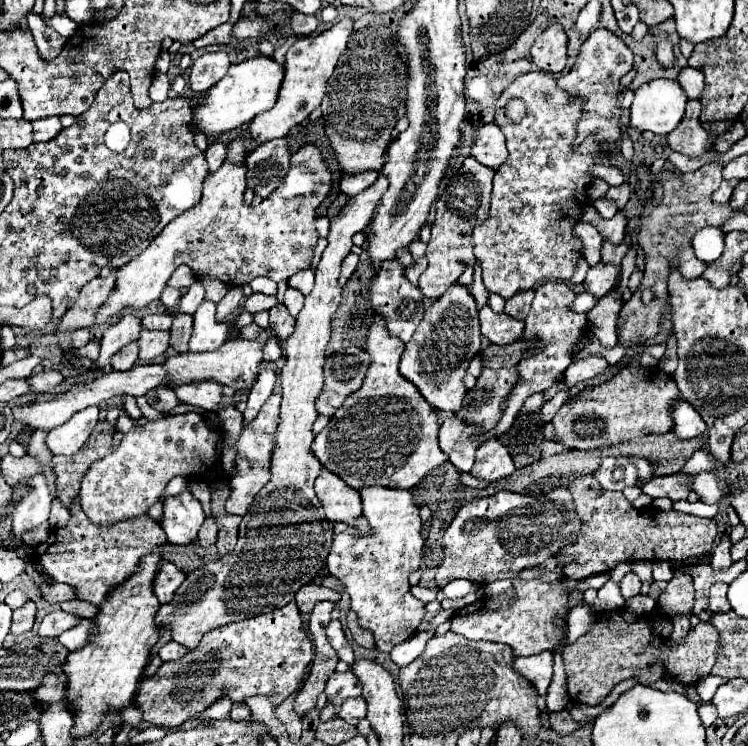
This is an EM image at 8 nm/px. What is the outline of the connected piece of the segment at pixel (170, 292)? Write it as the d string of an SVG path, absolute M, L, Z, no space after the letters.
M165 287L165 291L163 291L163 295L161 295L161 303L165 305L165 307L175 307L177 305L177 301L179 301L179 297L181 297L181 293L177 291L177 289L173 289L173 287Z

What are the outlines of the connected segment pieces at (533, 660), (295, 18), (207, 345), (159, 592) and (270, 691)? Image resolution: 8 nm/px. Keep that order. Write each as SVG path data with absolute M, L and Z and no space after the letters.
M541 651L529 657L517 657L513 665L523 677L527 677L537 687L541 697L547 697L547 689L553 679L553 653L551 651Z
M295 11L295 13L291 15L291 19L289 19L291 31L293 31L295 35L309 35L311 31L315 31L317 23L319 23L319 21L317 21L315 15L305 15L305 13L299 13L299 11Z
M203 301L193 315L193 333L189 339L189 351L215 351L227 339L229 325L215 321L215 303Z
M161 561L159 571L155 575L153 581L153 593L161 603L169 603L173 599L175 589L185 581L185 573L181 569L177 569L173 563L169 561Z
M291 601L267 615L205 633L201 643L183 659L163 663L155 675L141 679L137 705L145 721L165 729L183 725L189 717L203 713L221 697L229 697L235 704L245 703L253 695L265 695L271 703L279 705L299 689L311 659L313 643L303 627L295 601Z

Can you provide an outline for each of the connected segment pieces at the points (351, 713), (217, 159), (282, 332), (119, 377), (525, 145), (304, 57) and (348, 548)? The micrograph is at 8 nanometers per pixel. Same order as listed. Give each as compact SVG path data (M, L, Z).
M363 697L347 699L347 703L343 703L341 713L339 713L339 717L351 725L357 725L361 719L365 719L365 715L367 715L367 703Z
M215 139L213 143L209 143L205 155L207 155L207 163L209 163L209 173L219 169L219 165L225 161L225 153L227 153L227 143Z
M275 305L271 311L269 311L269 315L271 315L271 323L275 325L275 335L277 335L277 339L287 339L287 335L291 335L291 331L293 331L293 327L295 327L295 319L291 317L291 313L287 311L287 307L285 305Z
M141 365L141 367L133 367L129 371L112 371L107 373L105 377L99 377L91 383L85 383L85 385L73 385L69 391L65 393L35 393L31 395L31 401L25 403L25 405L17 405L13 407L13 417L15 421L23 423L25 427L37 431L51 431L63 423L67 423L77 411L89 407L89 405L103 405L103 401L109 401L111 397L117 397L117 395L131 395L131 397L143 396L153 389L153 387L159 387L161 385L161 365Z
M523 73L499 95L495 123L507 139L509 157L495 171L489 217L473 227L475 257L481 261L483 283L489 293L499 293L503 299L509 299L517 291L531 289L543 279L571 279L575 263L581 257L581 243L573 235L573 225L583 213L585 187L591 181L589 167L609 151L609 147L599 147L593 139L583 141L575 151L571 151L571 143L575 139L575 123L579 117L581 101L569 97L565 91L559 91L557 79L551 73Z
M343 17L341 21L337 21L333 25L333 29L327 29L327 31L315 35L315 37L301 39L287 51L285 79L283 79L283 87L279 91L279 99L277 99L275 107L271 107L269 111L259 113L253 119L253 123L249 125L251 137L255 141L265 143L265 141L271 141L271 139L285 137L295 125L299 125L303 119L307 119L309 113L321 105L327 81L333 75L333 69L335 69L341 53L345 51L351 35L355 33L353 23L355 23L353 19Z
M379 485L363 487L359 493L371 533L365 537L345 533L335 535L327 557L327 569L345 585L345 591L351 597L351 609L359 617L359 627L373 633L379 651L389 653L417 631L417 625L425 615L423 603L409 591L409 573L421 565L423 525L413 495Z

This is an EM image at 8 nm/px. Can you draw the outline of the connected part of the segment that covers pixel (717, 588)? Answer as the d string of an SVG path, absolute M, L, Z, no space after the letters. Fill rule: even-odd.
M715 583L711 587L711 593L709 593L709 609L711 611L715 611L715 613L731 611L731 605L727 599L727 589L729 589L727 583Z

